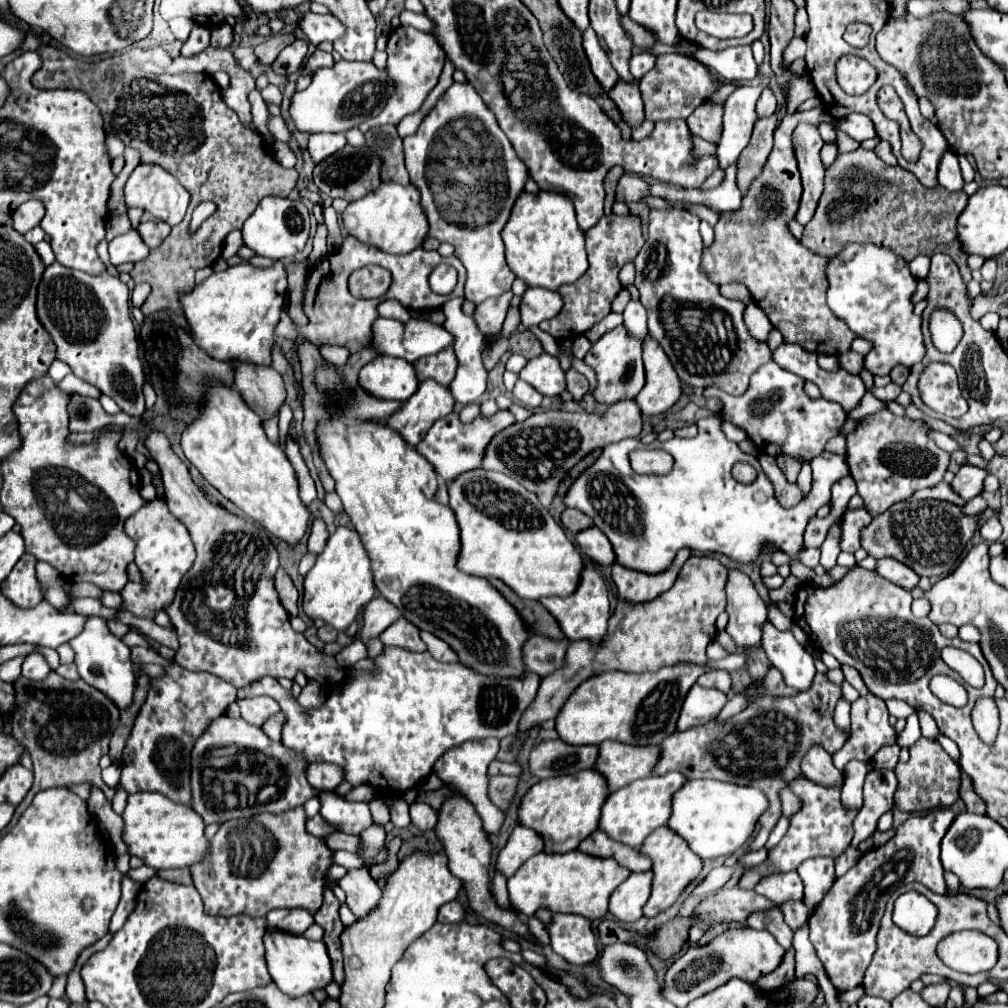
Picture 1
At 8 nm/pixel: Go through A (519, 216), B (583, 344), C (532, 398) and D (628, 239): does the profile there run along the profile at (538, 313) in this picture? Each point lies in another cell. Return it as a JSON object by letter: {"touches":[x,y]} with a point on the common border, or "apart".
{"A":{"touches":[543,287]},"B":"apart","C":"apart","D":{"touches":[560,309]}}

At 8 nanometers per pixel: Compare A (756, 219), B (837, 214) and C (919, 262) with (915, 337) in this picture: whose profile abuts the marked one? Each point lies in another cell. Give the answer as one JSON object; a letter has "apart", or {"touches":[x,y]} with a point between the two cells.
{"A":{"touches":[830,307]},"B":{"touches":[872,244]},"C":{"touches":[911,272]}}

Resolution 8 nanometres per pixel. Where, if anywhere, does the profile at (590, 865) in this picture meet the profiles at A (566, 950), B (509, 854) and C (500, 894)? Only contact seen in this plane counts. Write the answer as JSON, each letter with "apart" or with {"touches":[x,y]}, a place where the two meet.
{"A":{"touches":[573,913]},"B":{"touches":[524,862]},"C":{"touches":[507,892]}}

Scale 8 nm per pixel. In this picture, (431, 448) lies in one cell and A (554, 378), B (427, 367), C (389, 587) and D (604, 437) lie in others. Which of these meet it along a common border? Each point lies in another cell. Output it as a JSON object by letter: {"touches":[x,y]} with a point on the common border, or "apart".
{"A":"apart","B":"apart","C":{"touches":[428,462]},"D":{"touches":[490,441]}}

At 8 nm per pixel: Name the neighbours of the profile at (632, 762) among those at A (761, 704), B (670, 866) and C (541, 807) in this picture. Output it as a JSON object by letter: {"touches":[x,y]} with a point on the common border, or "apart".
{"A":{"touches":[658,759]},"B":"apart","C":{"touches":[604,776]}}

